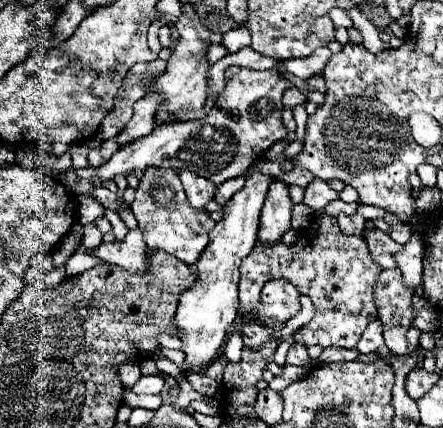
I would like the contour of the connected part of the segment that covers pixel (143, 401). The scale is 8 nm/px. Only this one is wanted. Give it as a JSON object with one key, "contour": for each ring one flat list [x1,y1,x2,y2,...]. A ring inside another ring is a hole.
{"contour":[[125,391,125,403,129,403,133,409,135,407,143,407,143,409,151,409,157,411,161,407,161,395,135,395,133,391]]}

